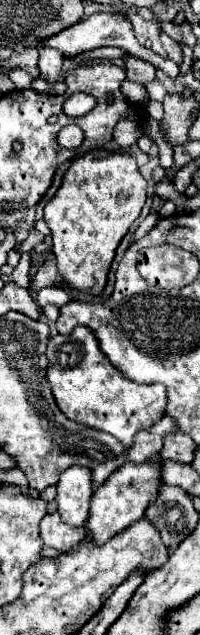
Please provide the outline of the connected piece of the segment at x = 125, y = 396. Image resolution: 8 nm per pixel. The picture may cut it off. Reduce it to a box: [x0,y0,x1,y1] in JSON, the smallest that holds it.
[47,326,167,448]

